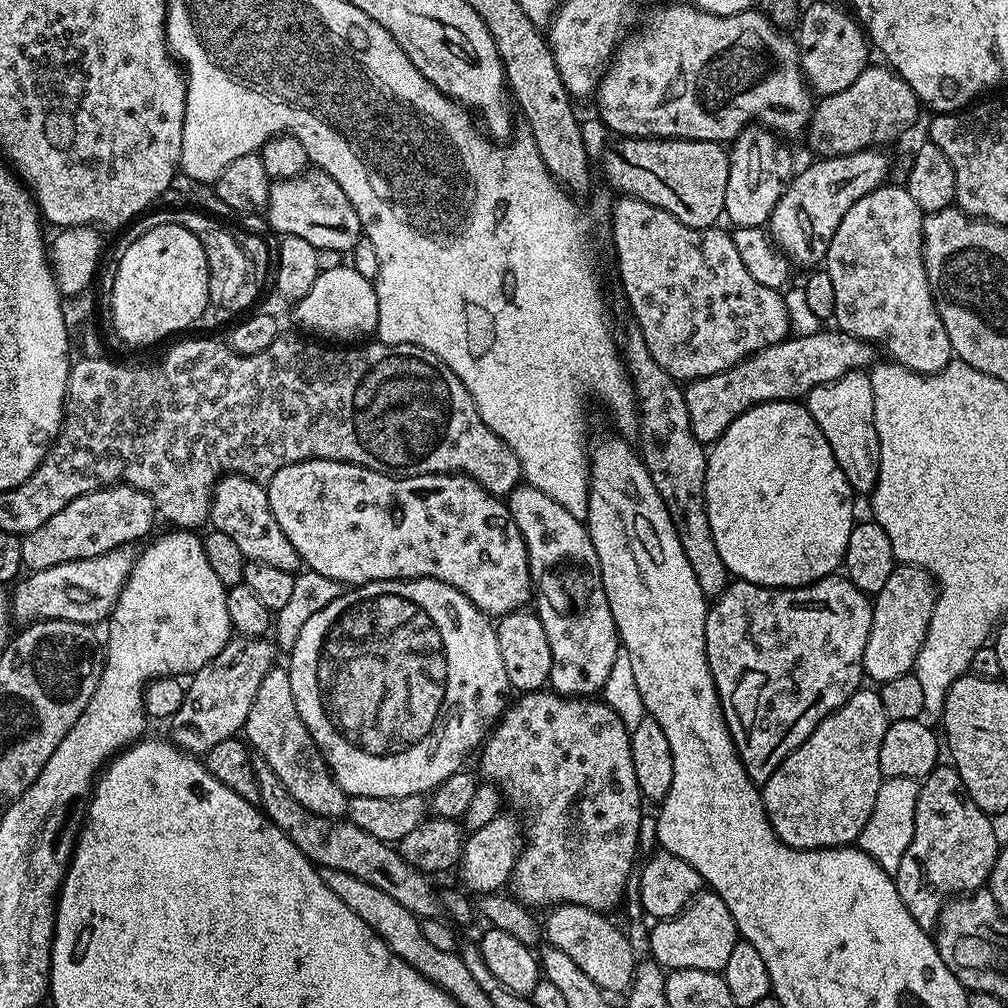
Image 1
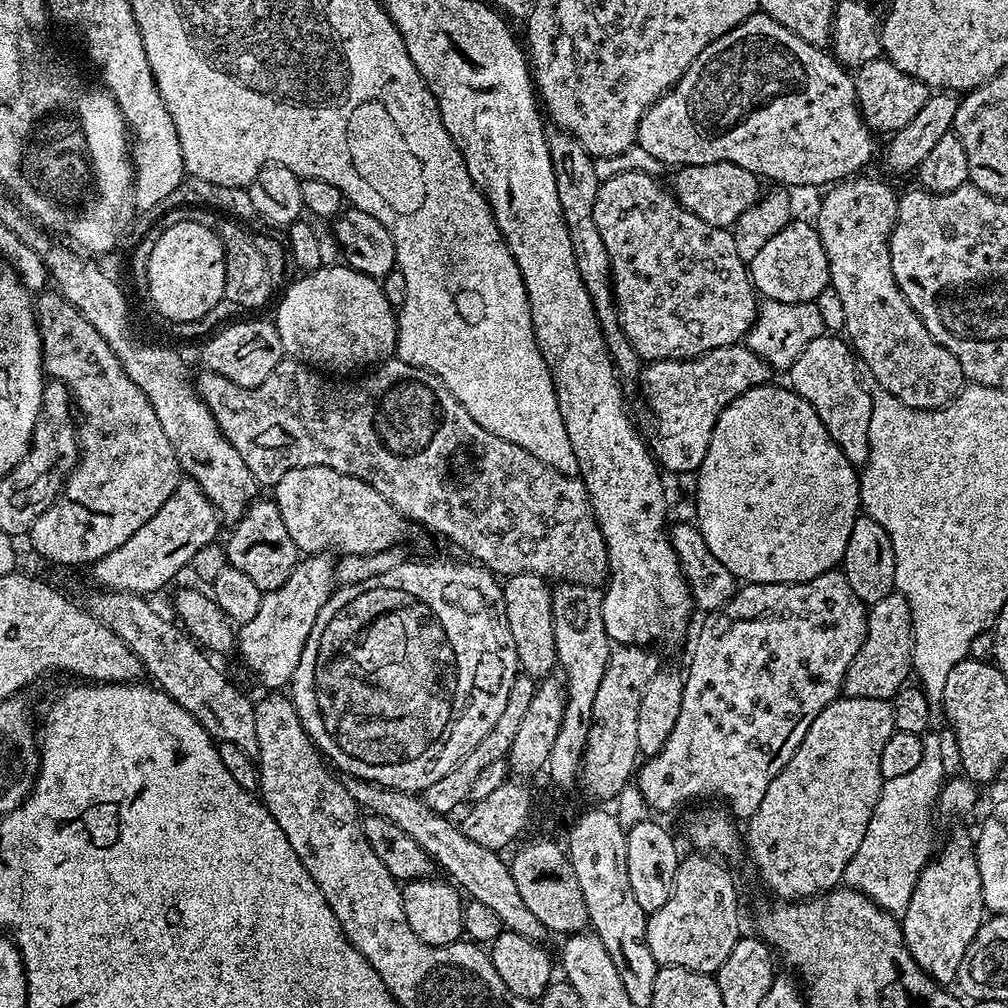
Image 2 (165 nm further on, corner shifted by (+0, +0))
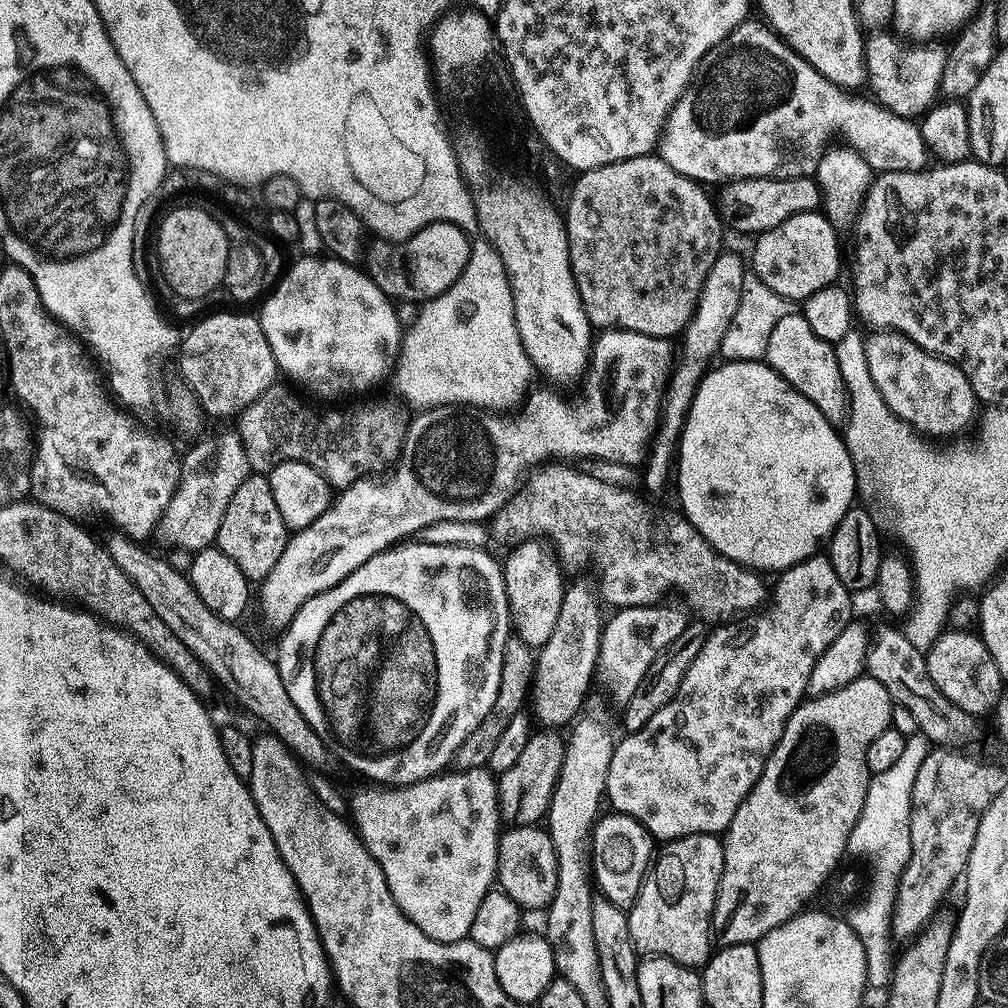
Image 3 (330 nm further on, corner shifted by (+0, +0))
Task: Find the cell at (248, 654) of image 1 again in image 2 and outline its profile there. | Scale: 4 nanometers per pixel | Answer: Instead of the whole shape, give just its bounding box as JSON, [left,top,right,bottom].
[236,561,334,687]

